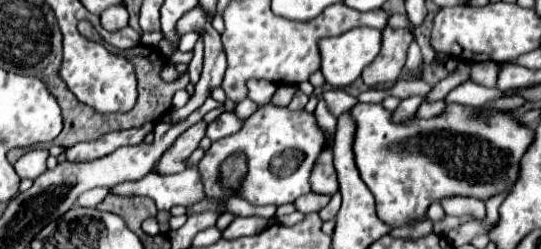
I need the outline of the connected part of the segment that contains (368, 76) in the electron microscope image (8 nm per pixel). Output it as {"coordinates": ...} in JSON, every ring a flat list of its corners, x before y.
{"coordinates":[[385,28,383,30,383,48,369,70,363,70,361,78,369,88,395,84,401,76,407,48,413,42,413,34,407,28]]}

